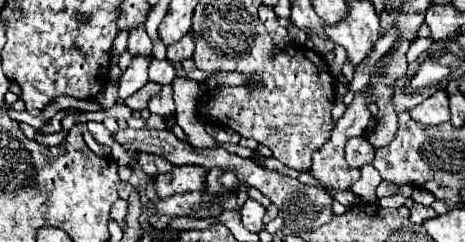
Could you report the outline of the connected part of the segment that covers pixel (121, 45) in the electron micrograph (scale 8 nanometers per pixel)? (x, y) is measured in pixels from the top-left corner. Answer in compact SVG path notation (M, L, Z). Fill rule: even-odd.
M122 31L122 33L114 39L112 49L110 49L110 55L112 55L112 65L116 65L116 63L118 63L118 59L120 59L120 55L124 53L124 49L126 49L126 41L128 41L128 33L126 33L126 31Z

